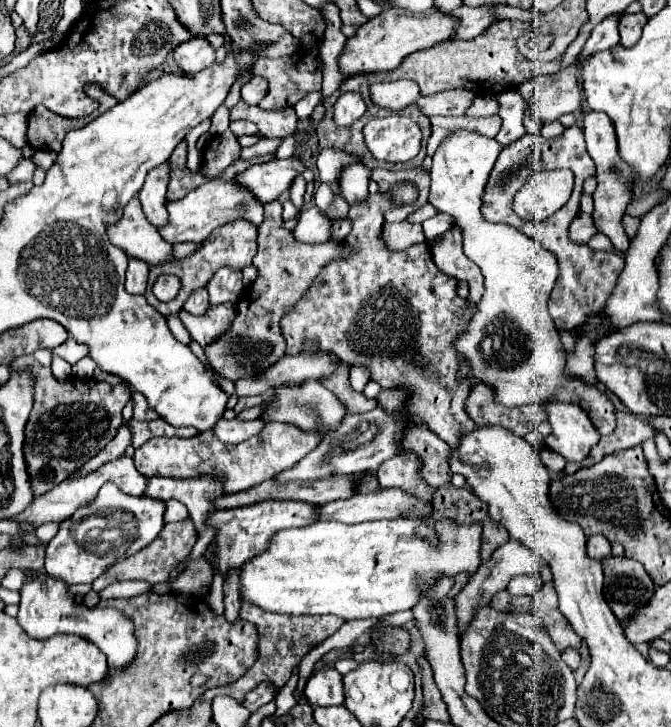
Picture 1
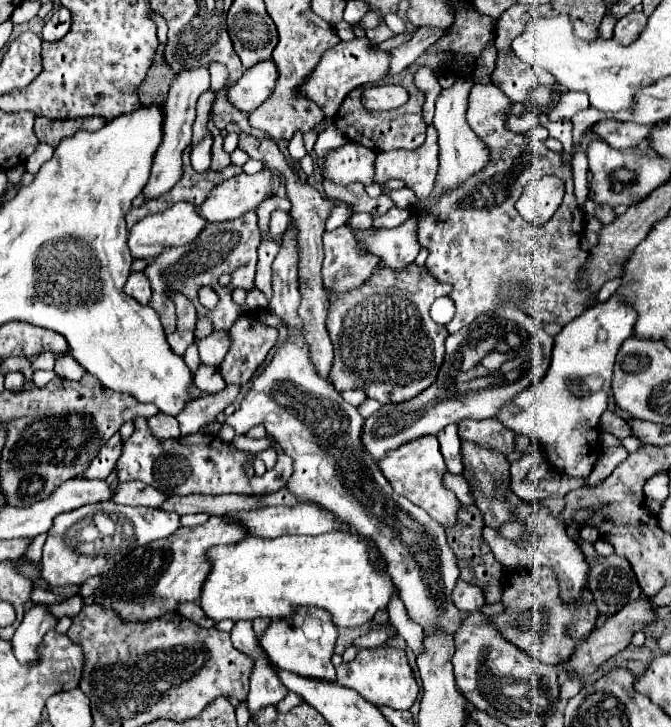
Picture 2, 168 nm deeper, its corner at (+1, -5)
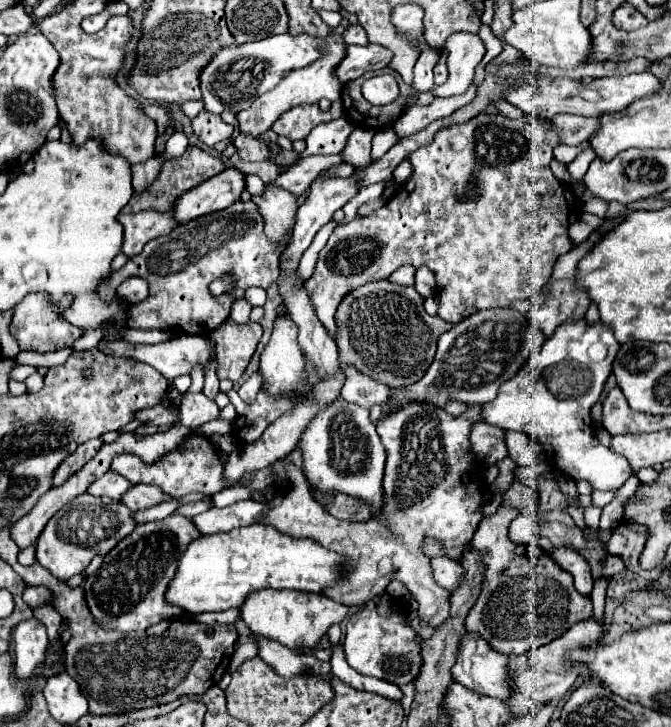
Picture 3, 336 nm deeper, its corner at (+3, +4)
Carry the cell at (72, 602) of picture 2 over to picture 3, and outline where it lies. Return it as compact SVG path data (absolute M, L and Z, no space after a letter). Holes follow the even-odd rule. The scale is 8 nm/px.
M26 586L22 598L30 608L40 604L50 604L50 592L44 586Z

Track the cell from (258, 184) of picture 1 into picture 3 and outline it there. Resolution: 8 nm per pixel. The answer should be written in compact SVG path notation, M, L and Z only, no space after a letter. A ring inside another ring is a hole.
M226 168L222 174L216 174L200 186L194 186L190 192L182 194L182 198L174 202L174 218L178 224L184 224L208 212L228 208L234 200L240 200L242 190L244 174L236 168Z

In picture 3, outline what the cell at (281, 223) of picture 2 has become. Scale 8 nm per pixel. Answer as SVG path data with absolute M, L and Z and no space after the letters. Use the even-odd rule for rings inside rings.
M246 174L244 184L246 184L246 190L250 194L262 194L264 192L265 183L256 174Z

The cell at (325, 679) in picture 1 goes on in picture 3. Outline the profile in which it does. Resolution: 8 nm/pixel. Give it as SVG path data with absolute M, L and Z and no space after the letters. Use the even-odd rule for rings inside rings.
M258 590L254 594L248 594L240 612L242 620L252 632L262 634L266 638L274 638L276 642L282 642L288 648L314 650L314 646L328 632L328 628L336 622L342 622L342 618L348 614L348 608L326 598L324 594L296 590Z

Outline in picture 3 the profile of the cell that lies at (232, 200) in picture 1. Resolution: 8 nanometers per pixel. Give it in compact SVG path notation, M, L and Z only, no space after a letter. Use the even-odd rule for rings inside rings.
M138 212L138 214L118 214L118 222L124 226L124 244L122 252L132 258L142 252L142 248L160 236L166 236L174 230L176 220L172 218L172 212Z

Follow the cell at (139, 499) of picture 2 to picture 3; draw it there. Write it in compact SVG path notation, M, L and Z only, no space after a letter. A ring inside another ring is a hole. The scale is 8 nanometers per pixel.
M108 472L104 474L102 478L94 480L90 486L88 486L88 494L92 496L110 496L112 500L118 500L132 484L126 482L126 478L122 478L118 472Z

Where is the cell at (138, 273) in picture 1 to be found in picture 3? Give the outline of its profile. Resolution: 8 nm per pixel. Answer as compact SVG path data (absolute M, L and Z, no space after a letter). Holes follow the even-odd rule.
M128 278L126 282L122 282L116 290L118 298L124 298L124 302L128 304L138 304L148 296L148 286L146 280L142 278Z

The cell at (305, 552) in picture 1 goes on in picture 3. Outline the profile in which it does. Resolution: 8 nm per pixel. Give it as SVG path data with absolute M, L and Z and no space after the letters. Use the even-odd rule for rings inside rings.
M254 524L192 540L166 590L166 602L190 614L240 608L250 592L262 588L322 592L342 572L344 560L310 538L292 538L272 526Z

